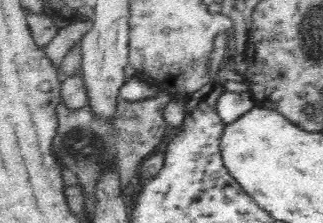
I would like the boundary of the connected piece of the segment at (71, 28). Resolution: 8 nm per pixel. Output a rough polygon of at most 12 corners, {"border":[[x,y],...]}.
{"border":[[93,21],[69,22],[40,49],[59,68]]}

